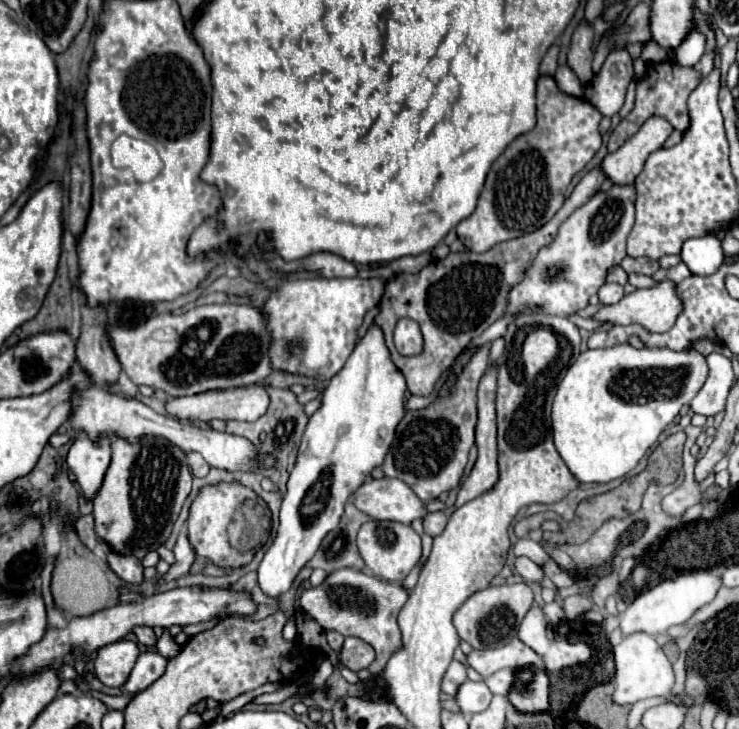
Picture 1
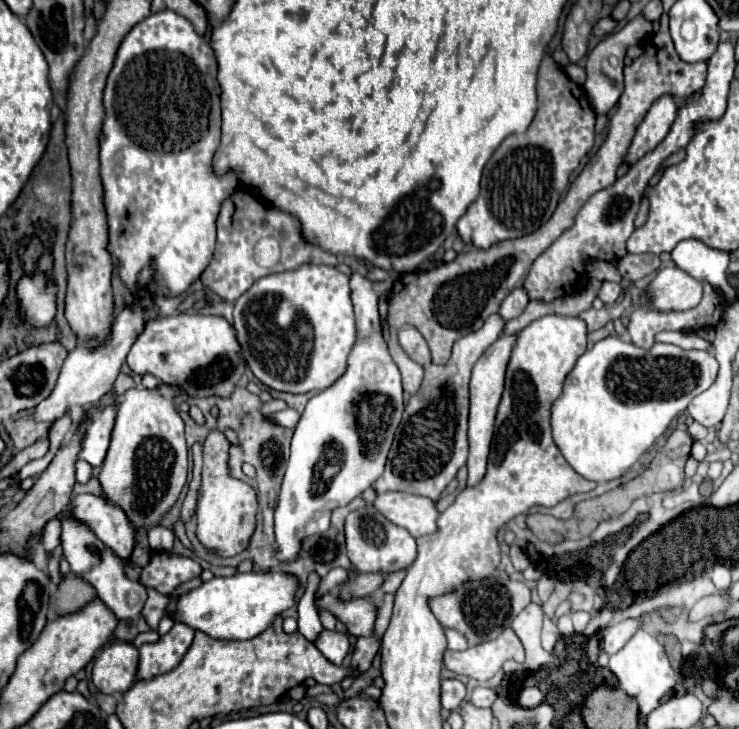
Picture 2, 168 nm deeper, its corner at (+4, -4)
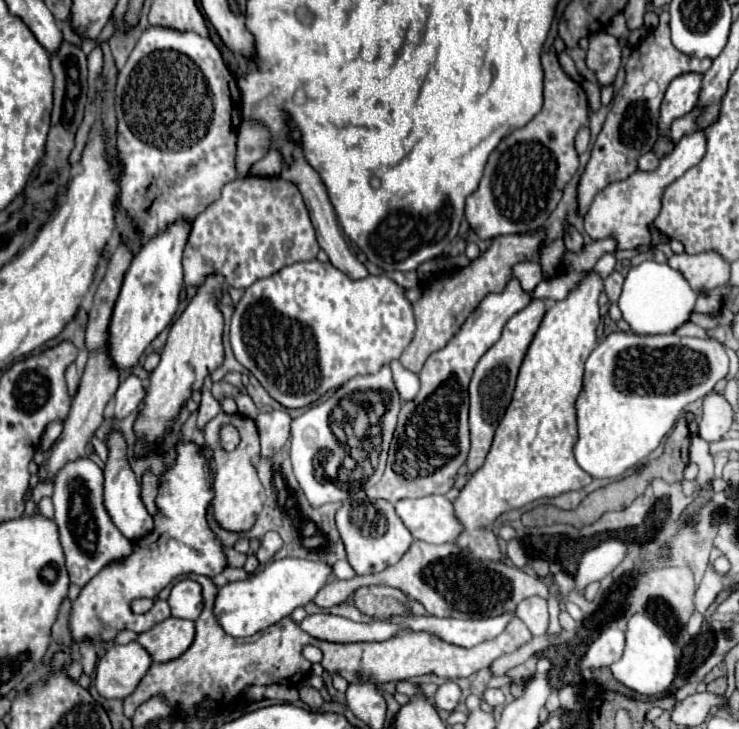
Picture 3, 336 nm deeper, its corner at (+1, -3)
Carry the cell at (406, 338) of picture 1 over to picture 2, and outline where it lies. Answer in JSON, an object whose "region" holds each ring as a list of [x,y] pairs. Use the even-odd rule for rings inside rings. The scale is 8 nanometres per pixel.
{"region":[[[491,314],[485,324],[459,338],[453,344],[451,358],[445,364],[435,364],[431,360],[431,352],[415,332],[415,328],[403,328],[399,334],[399,342],[407,348],[407,354],[423,366],[425,378],[417,394],[405,406],[401,424],[395,432],[395,440],[387,458],[387,466],[383,476],[373,484],[377,494],[383,492],[409,492],[417,496],[427,496],[437,500],[447,484],[455,478],[457,470],[467,462],[467,414],[469,414],[469,378],[473,364],[481,358],[481,354],[501,336],[505,320],[499,314]]]}

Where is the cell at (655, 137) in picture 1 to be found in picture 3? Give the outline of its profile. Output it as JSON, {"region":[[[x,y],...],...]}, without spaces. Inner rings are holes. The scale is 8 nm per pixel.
{"region":[[[686,73],[676,77],[664,95],[664,101],[660,105],[660,121],[658,121],[658,133],[666,135],[670,131],[670,125],[674,119],[690,113],[696,105],[698,93],[700,93],[700,81],[702,75]]]}

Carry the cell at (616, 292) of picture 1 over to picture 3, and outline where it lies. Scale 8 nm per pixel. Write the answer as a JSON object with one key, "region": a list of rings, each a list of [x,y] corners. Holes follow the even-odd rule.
{"region":[[[614,271],[610,277],[604,279],[604,291],[606,291],[610,303],[618,301],[618,295],[622,293],[622,283],[624,283],[624,277],[618,271]]]}

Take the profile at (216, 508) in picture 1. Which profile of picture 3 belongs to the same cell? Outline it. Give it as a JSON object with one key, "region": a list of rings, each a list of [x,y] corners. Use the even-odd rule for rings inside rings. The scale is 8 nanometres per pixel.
{"region":[[[218,413],[204,431],[206,437],[206,447],[212,451],[212,471],[214,471],[214,499],[212,499],[212,511],[216,523],[232,533],[244,533],[254,527],[256,521],[256,511],[262,509],[266,493],[264,487],[256,475],[256,469],[252,467],[252,457],[260,453],[260,443],[258,443],[258,431],[252,419],[240,417],[240,415],[226,415]],[[224,425],[232,425],[240,433],[240,445],[234,451],[222,451],[220,445],[220,429]]]}

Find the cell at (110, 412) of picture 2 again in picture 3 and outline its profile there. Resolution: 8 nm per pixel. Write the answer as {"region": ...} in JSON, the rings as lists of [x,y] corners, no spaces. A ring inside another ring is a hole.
{"region":[[[134,375],[126,377],[120,383],[120,387],[118,387],[116,395],[114,395],[114,413],[112,413],[112,417],[116,421],[120,421],[126,415],[134,413],[138,409],[140,401],[142,401],[142,397],[144,397],[144,385],[142,385],[142,381],[138,377],[134,377]]]}

